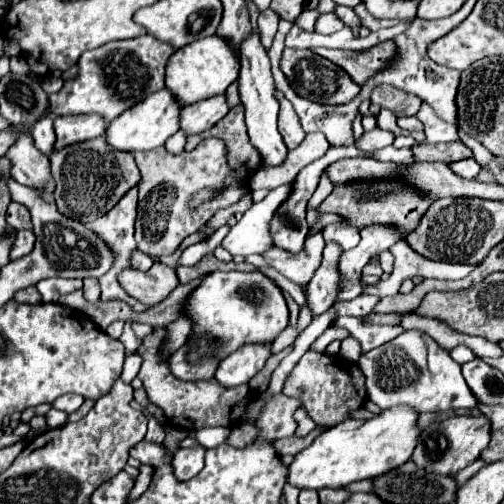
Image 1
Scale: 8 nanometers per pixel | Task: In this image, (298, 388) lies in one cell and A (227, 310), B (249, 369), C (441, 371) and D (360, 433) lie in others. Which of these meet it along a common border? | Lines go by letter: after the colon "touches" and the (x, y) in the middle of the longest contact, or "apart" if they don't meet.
A: apart
B: apart
C: touches (364, 379)
D: touches (337, 423)

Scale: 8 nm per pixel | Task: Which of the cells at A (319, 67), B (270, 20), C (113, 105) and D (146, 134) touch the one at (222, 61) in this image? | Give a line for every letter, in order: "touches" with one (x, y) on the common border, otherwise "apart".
A: apart
B: apart
C: touches (165, 66)
D: touches (174, 95)

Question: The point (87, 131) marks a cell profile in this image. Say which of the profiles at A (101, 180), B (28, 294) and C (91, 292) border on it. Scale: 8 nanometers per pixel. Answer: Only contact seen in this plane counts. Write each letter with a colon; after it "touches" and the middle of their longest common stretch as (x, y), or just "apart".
A: touches (79, 141)
B: apart
C: apart

